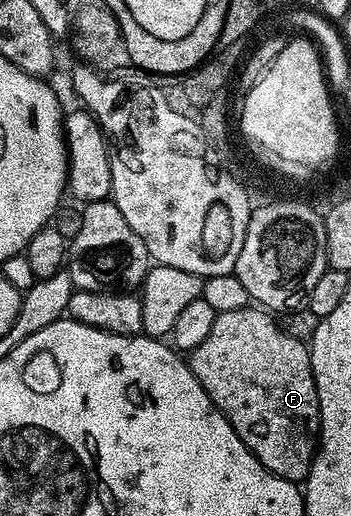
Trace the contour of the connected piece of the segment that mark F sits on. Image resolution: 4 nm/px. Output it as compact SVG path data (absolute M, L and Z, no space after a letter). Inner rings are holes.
M253 305L240 308L236 312L224 312L216 316L212 332L204 344L189 351L188 365L200 380L204 392L216 404L216 408L232 424L236 436L244 440L246 447L271 470L289 482L305 483L310 463L314 461L316 447L320 441L320 419L316 380L310 363L307 343L296 340L283 332L281 325L270 318L265 309Z

